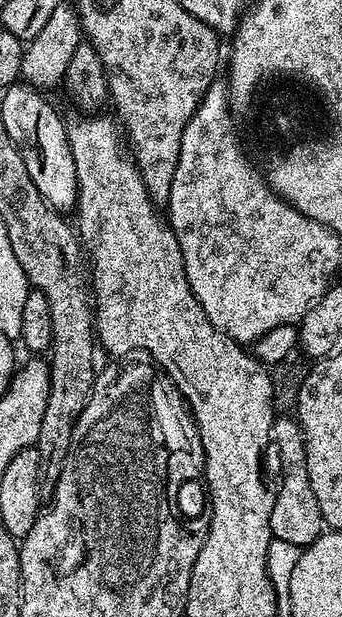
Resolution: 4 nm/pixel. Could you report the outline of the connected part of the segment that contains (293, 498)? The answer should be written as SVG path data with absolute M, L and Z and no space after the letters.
M276 418L271 424L271 443L279 450L279 463L283 466L283 480L275 491L275 504L271 514L271 534L281 541L289 541L289 545L297 545L301 549L318 541L324 534L323 514L317 505L317 497L313 497L313 485L309 485L309 469L307 468L307 446L303 440L303 431L299 420Z

